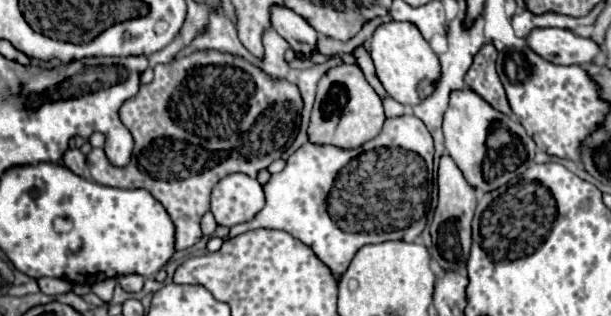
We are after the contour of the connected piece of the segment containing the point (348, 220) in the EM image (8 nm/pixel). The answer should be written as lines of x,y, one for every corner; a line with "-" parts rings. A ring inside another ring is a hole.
403,114
393,120
385,120
383,130
377,134
377,138
365,142
361,148
341,150
339,146
307,142
293,156
289,156
283,172
273,174
271,180
263,186
267,200
265,208
251,222
233,226
229,236
235,238
247,230
257,230
257,228
285,230
299,242
307,244
335,276
343,276
345,270
349,268
349,262
353,260
353,256
361,246
379,244
387,240
415,242
421,236
421,232
427,226
429,194
425,188
429,188
433,182
433,154
435,154
435,146
431,132
427,130
427,126
419,124
419,118
415,118
413,114
-
357,154
361,154
361,192
347,192
347,198
339,198
343,192
337,194
331,190
339,178
339,172
345,166
349,168
351,164
355,164

